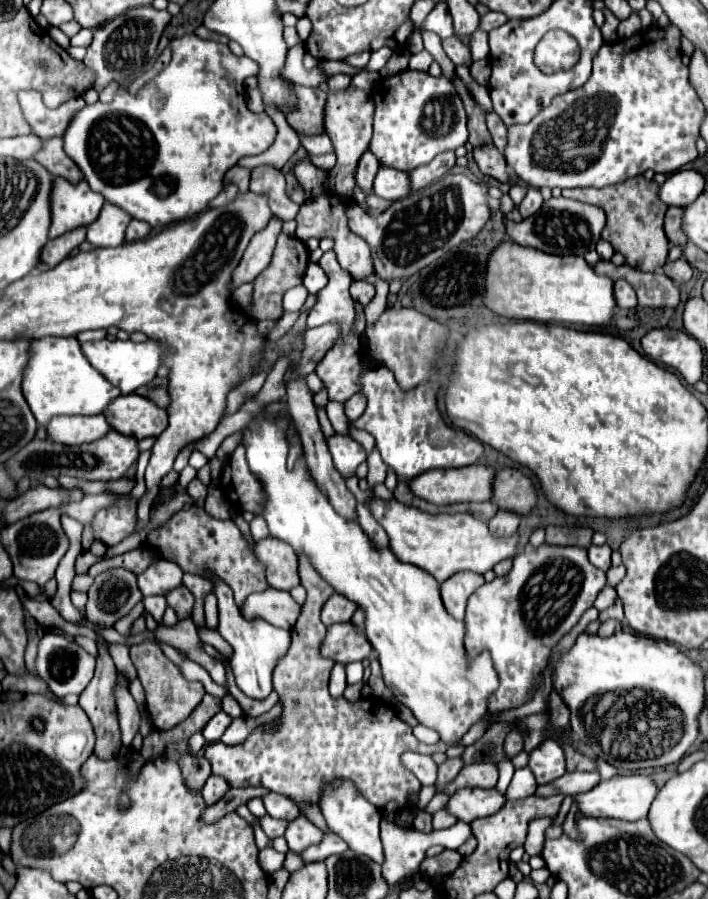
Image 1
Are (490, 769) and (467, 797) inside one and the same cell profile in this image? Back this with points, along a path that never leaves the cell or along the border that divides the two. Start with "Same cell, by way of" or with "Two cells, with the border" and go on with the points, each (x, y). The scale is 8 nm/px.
Two cells, with the border (451, 795), (454, 794), (454, 792), (461, 790), (462, 788), (472, 787), (490, 789), (496, 787)

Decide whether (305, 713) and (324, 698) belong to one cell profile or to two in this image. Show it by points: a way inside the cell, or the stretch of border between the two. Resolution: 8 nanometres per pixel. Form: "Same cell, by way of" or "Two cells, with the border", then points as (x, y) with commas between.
Same cell, by way of (308, 697)

